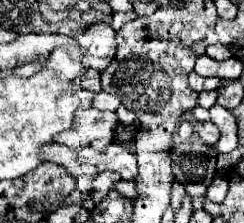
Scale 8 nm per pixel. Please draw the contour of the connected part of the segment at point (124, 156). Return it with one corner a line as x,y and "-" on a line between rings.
110,144
104,152
92,152
90,160
84,162
84,174
94,176
104,170
112,170
124,180
136,178
136,156
120,144

